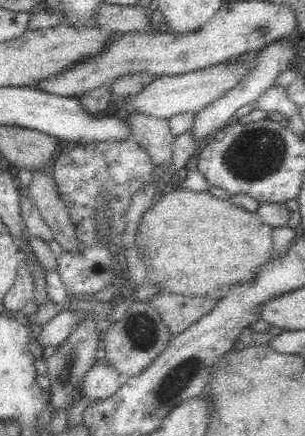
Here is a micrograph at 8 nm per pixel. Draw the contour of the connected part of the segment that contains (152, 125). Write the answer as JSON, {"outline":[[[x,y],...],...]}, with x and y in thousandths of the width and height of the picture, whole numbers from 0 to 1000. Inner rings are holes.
{"outline":[[[416,255],[430,314],[489,353],[515,394],[544,392],[564,374],[570,312],[557,307],[551,273]]]}

